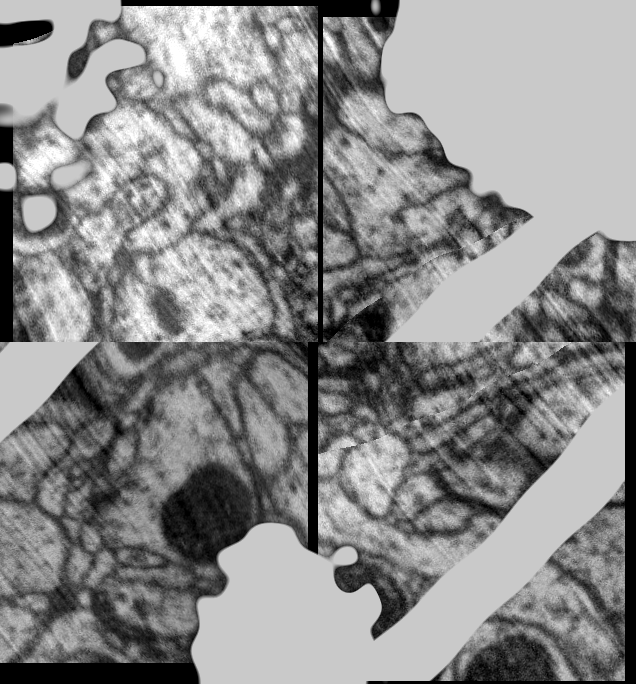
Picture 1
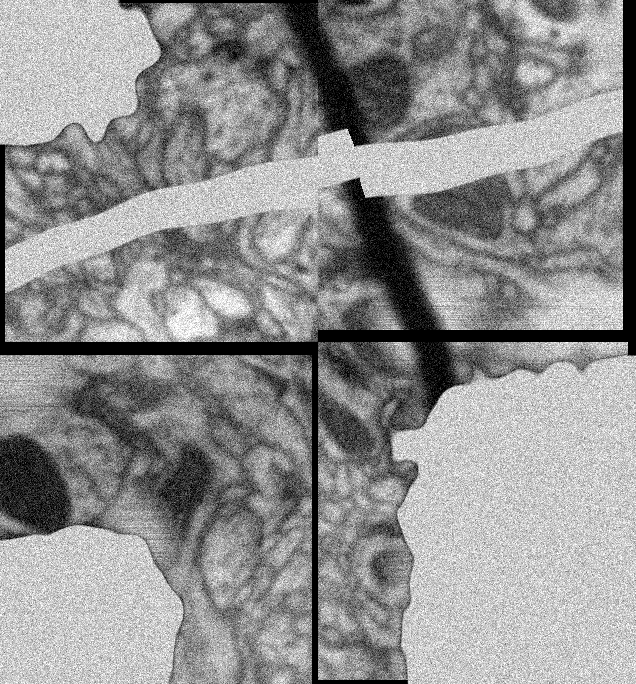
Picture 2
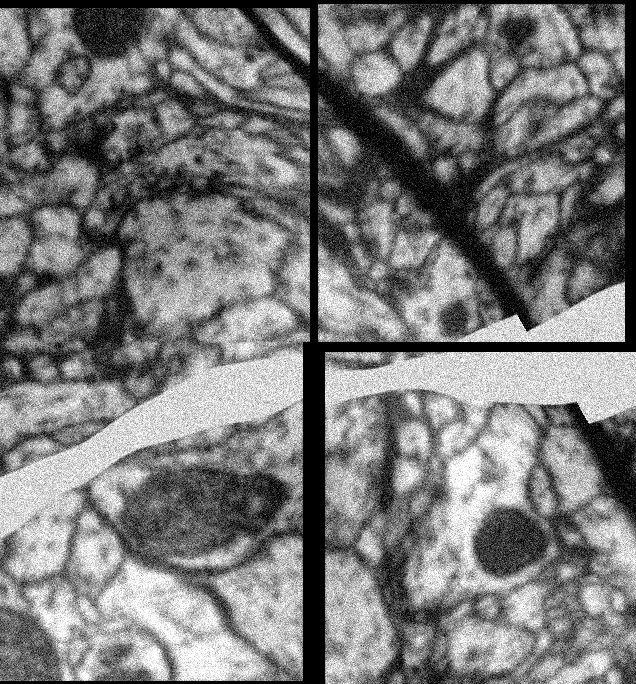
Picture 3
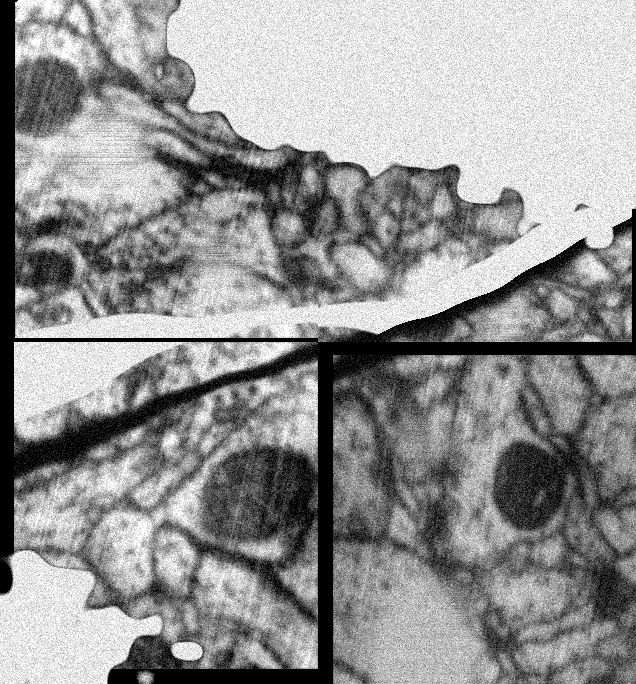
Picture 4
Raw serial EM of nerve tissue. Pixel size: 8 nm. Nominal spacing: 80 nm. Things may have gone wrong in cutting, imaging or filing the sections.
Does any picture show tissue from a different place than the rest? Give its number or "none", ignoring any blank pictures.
2

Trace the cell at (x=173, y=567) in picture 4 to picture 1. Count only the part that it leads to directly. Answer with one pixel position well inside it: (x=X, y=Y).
(x=419, y=490)

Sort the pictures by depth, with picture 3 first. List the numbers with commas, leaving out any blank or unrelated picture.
3, 4, 1

